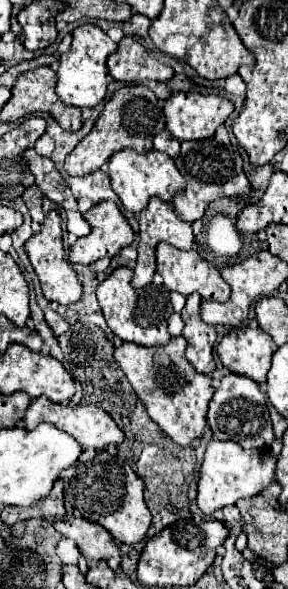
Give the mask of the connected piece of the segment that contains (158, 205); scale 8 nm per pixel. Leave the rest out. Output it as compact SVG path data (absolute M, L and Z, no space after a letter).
M159 197L151 199L149 205L139 213L139 235L141 235L141 241L139 241L139 247L137 247L139 257L137 257L135 275L133 275L133 281L131 281L135 289L141 289L141 287L145 287L153 281L153 275L155 275L155 247L157 247L159 241L167 241L177 249L193 249L193 241L195 241L191 225L177 217L177 213L173 209L173 203L165 203Z

